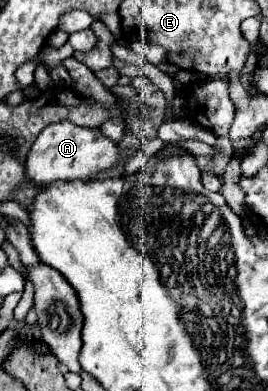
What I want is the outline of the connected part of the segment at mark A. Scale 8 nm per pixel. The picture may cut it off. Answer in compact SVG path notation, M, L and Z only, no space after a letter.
M59 121L47 125L31 145L25 161L25 179L35 185L49 185L59 179L89 179L101 171L113 169L123 161L125 151L113 139L105 137L101 129L79 127L71 121Z

